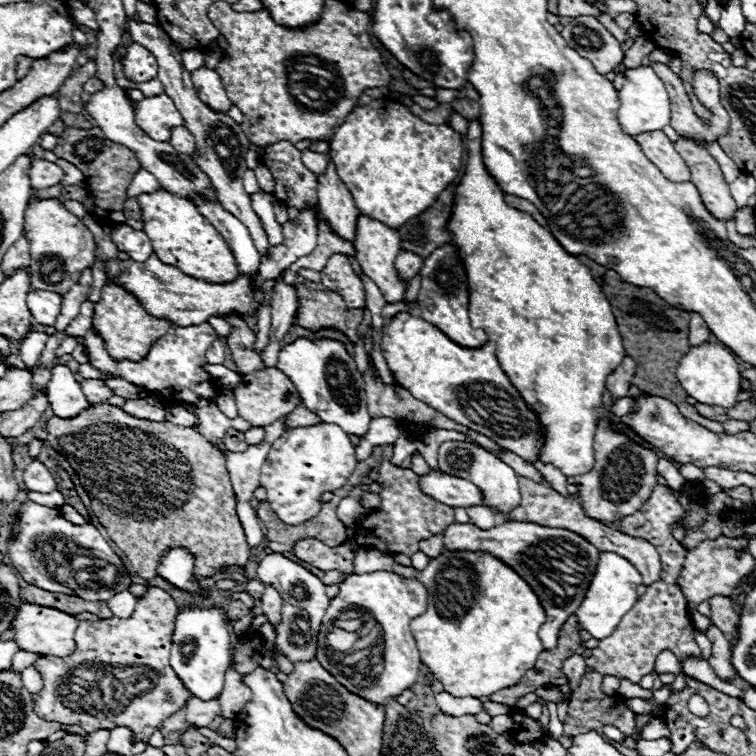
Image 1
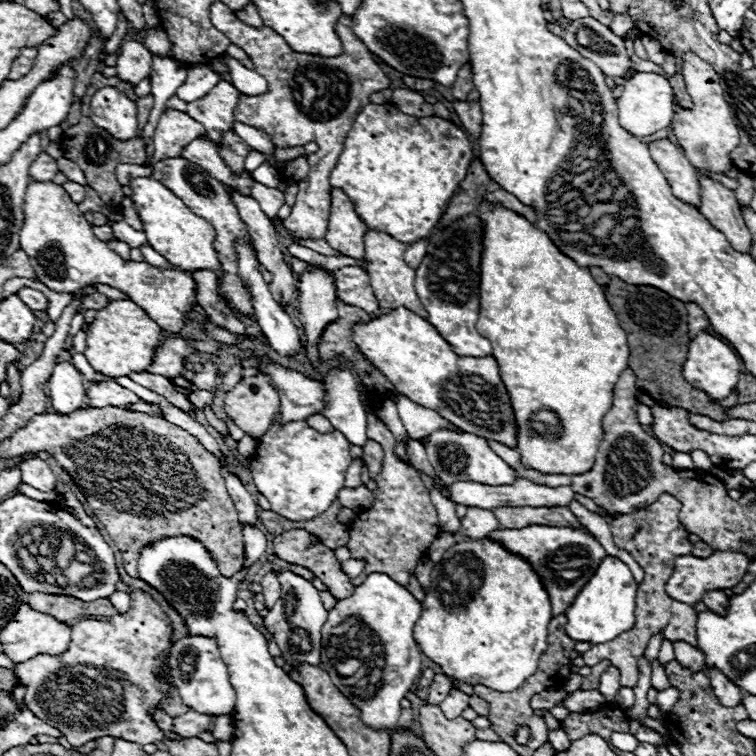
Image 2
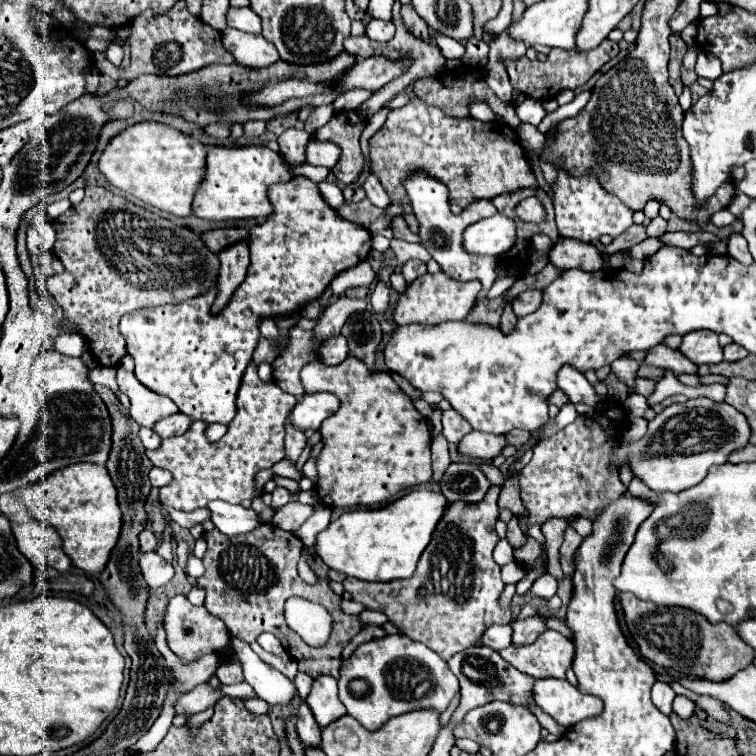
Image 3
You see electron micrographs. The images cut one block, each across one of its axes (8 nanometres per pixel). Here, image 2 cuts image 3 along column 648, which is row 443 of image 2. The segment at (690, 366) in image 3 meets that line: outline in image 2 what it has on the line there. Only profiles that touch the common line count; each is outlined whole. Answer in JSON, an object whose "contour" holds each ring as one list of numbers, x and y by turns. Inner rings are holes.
{"contour":[[330,368,322,380,326,388,328,408,322,412,330,424,344,434,354,446,364,446,366,436,366,408,358,396,356,378,346,368]]}

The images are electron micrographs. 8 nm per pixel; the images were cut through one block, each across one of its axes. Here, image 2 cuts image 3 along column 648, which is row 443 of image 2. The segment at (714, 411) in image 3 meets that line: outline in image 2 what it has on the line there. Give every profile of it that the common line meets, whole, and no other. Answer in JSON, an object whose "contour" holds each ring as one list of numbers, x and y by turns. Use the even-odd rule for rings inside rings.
{"contour":[[440,428,424,438,424,448,428,462,434,466,438,478,444,484,452,484,456,480,474,480,488,486,500,486,500,484,512,484,516,480,516,472,494,454,494,450,488,446,486,438,480,438,470,432,452,432,448,428]]}

